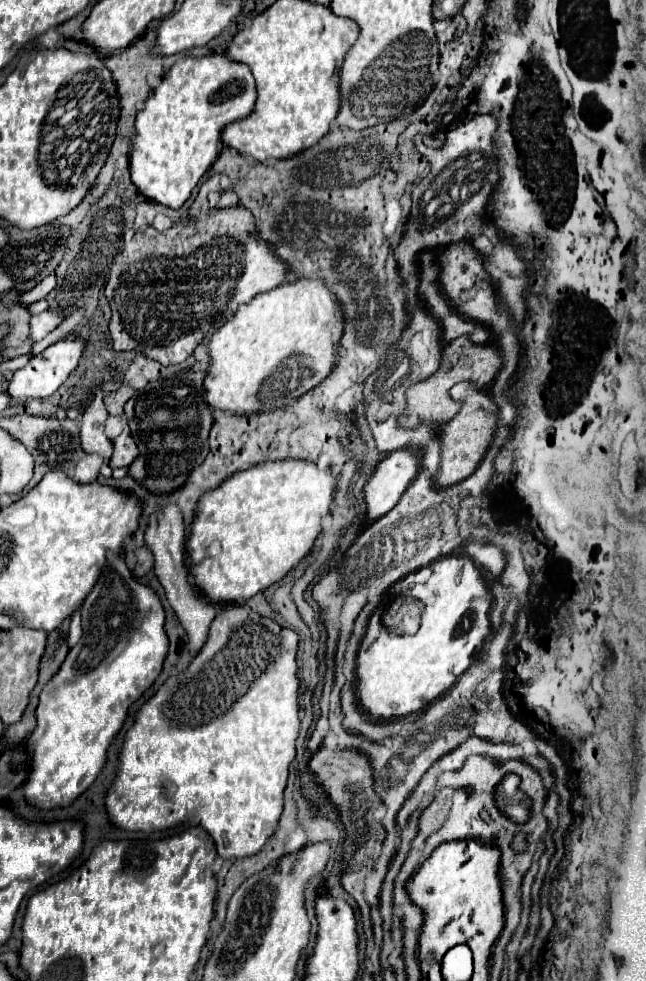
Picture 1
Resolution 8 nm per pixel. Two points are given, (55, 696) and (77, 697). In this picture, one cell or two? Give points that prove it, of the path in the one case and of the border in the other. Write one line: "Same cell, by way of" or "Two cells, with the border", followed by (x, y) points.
Same cell, by way of (72, 702)

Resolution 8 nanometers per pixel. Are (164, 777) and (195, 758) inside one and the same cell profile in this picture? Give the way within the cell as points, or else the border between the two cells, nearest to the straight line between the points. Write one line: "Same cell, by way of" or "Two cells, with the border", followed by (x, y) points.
Same cell, by way of (182, 766)

